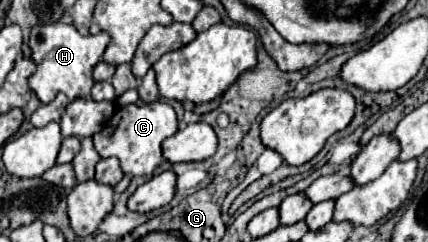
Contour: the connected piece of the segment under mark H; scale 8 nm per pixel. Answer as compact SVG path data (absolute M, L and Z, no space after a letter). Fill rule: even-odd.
M38 23L30 31L30 49L32 49L32 61L36 63L34 75L28 79L30 89L38 95L42 103L50 103L58 93L64 93L70 101L76 97L88 97L90 89L94 85L92 79L92 69L96 63L102 59L102 53L106 45L110 43L108 33L98 33L98 35L80 35L74 25L66 23Z

